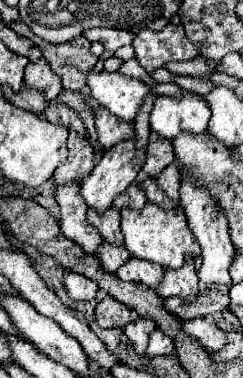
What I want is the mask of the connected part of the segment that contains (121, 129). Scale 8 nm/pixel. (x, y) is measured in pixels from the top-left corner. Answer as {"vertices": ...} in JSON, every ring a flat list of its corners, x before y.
{"vertices":[[95,105,95,125,99,135,99,145,103,151,109,151,119,141,133,137,133,125,125,125,119,117,115,117,105,107,99,105]]}

